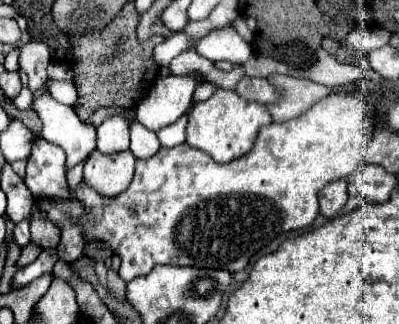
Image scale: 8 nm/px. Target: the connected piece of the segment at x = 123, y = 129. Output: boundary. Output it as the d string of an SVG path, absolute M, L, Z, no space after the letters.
M111 115L97 127L97 151L119 153L129 149L129 119L123 115Z

